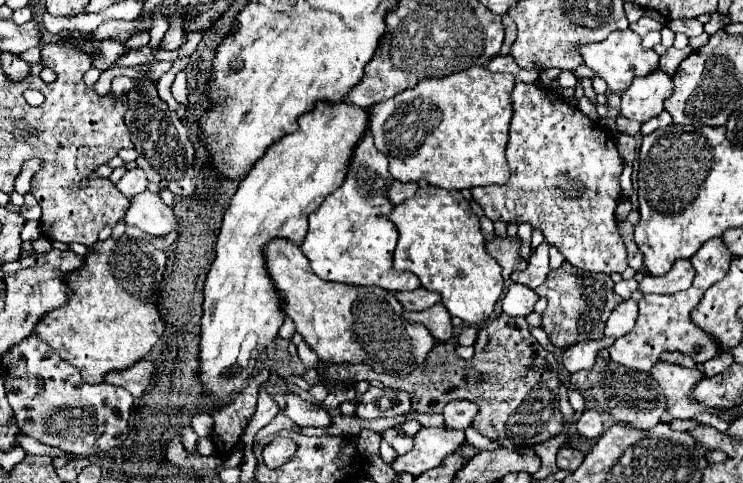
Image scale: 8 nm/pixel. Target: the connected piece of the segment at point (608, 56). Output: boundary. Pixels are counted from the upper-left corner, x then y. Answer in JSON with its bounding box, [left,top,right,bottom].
[578,28,660,92]

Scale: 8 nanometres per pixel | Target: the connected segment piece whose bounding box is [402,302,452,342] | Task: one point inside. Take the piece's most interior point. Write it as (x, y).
(436, 319)

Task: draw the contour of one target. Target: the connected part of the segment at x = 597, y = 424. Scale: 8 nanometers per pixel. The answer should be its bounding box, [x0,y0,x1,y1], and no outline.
[576,410,603,439]

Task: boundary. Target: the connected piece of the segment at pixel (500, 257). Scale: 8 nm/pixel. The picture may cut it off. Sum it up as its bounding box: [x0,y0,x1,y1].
[488,236,528,278]

